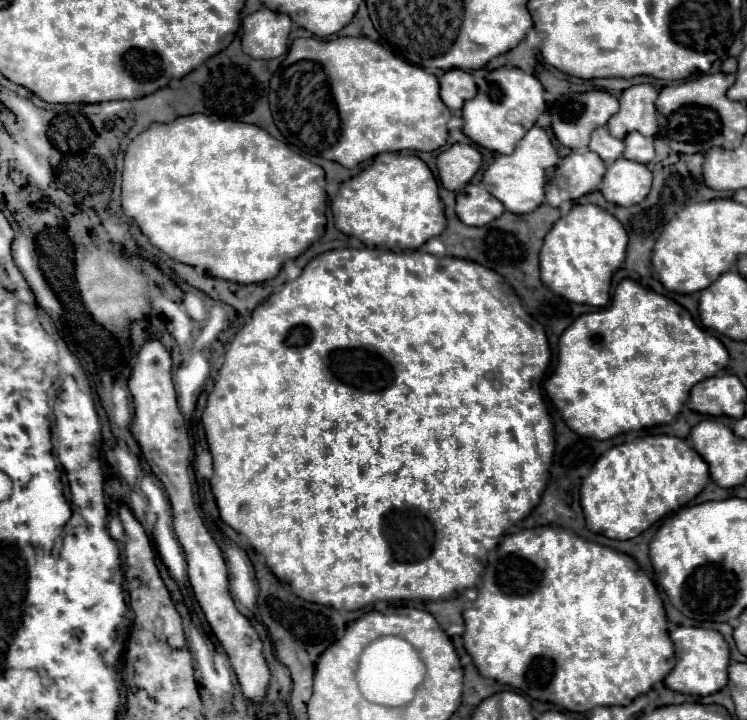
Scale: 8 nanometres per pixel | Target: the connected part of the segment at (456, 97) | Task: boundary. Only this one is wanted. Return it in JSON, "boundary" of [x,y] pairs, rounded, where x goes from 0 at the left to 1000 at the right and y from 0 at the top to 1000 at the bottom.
{"boundary":[[[612,94],[604,100],[596,100],[588,108],[588,117],[590,117],[590,139],[601,153],[617,153],[620,144],[631,139],[631,133],[636,133],[639,128],[633,106]]]}

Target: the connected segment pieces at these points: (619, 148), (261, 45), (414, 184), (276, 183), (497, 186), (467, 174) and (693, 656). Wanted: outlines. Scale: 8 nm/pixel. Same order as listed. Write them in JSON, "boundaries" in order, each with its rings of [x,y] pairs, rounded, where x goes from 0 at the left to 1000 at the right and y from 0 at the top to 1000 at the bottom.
{"boundaries":[[[[810,175],[807,178],[799,178],[791,186],[788,208],[794,208],[797,214],[802,214],[810,228],[821,228],[823,222],[829,222],[834,217],[834,206],[837,206],[834,194],[821,192]]],[[[349,11],[325,25],[323,58],[325,72],[336,81],[363,83],[384,72],[390,44],[390,25]]],[[[507,214],[499,219],[499,228],[489,233],[483,242],[465,250],[451,272],[443,278],[443,294],[448,303],[448,314],[467,325],[467,328],[483,328],[483,336],[490,342],[506,342],[513,347],[558,347],[564,344],[574,331],[588,328],[596,317],[596,294],[593,281],[585,269],[585,253],[580,247],[580,239],[574,231],[553,217],[553,214]]],[[[272,158],[258,161],[242,161],[229,172],[202,172],[191,186],[186,186],[167,214],[167,233],[165,233],[165,256],[162,256],[162,272],[165,272],[165,292],[170,300],[181,303],[191,319],[194,328],[199,328],[202,339],[207,339],[213,347],[226,353],[229,358],[274,372],[288,386],[301,386],[320,394],[336,394],[336,392],[355,392],[373,381],[376,369],[387,358],[403,356],[416,336],[422,336],[435,322],[435,294],[438,294],[438,269],[435,269],[435,239],[430,231],[414,225],[411,219],[395,214],[384,206],[384,200],[368,194],[360,189],[352,178],[339,172],[320,172],[309,167],[282,167]]],[[[714,175],[689,203],[687,214],[668,217],[649,239],[647,258],[665,278],[673,281],[676,292],[687,297],[711,297],[730,281],[730,239],[743,233],[748,225],[748,214],[740,206],[732,183],[722,175]]],[[[606,200],[585,217],[590,256],[598,264],[620,261],[644,233],[644,211],[631,200]]],[[[906,869],[898,881],[904,894],[906,922],[890,942],[890,953],[912,961],[912,964],[930,964],[930,967],[949,967],[963,961],[973,953],[973,925],[976,925],[976,897],[971,886],[960,875],[949,872],[920,872]]]]}

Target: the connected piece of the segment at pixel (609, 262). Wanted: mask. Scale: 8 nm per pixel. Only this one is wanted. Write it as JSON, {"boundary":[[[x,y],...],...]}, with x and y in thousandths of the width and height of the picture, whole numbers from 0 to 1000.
{"boundary":[[[770,283],[764,294],[748,303],[730,328],[722,353],[724,389],[746,411],[762,419],[807,428],[818,417],[818,386],[837,364],[839,333],[837,317],[821,297],[797,283]]]}

